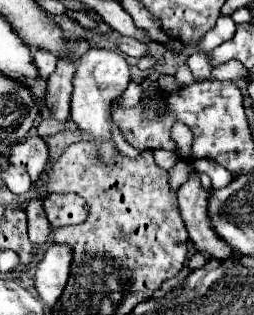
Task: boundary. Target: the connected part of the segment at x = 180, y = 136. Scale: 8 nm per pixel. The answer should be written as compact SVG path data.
M175 123L171 133L173 133L173 141L175 141L177 147L179 147L179 155L181 155L183 159L187 159L187 153L189 153L189 149L191 149L191 141L193 141L193 133L189 133L189 129L187 129L183 123Z

